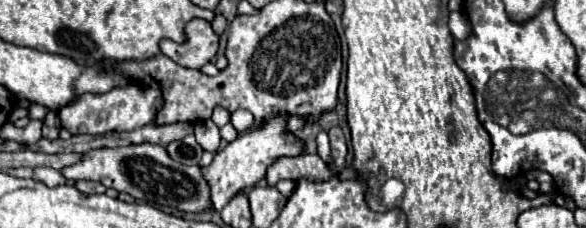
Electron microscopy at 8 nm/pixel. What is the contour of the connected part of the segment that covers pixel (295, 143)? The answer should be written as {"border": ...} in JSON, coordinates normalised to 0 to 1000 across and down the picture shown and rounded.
{"border":[[[466,509],[462,526],[432,561],[428,579],[408,588],[381,658],[367,667],[367,693],[353,737],[343,737],[346,772],[360,816],[360,886],[363,912],[370,912],[370,930],[387,895],[387,877],[394,877],[394,860],[404,860],[408,842],[439,816],[439,798],[452,781],[456,737],[476,693],[503,693],[520,675],[520,623],[490,570],[490,526],[493,509]]]}

